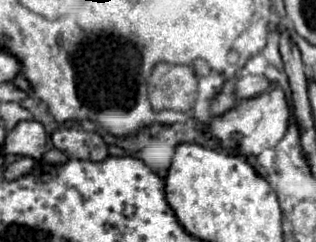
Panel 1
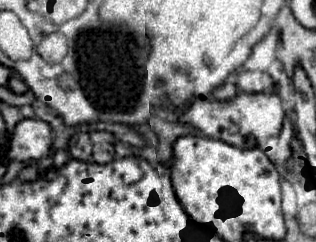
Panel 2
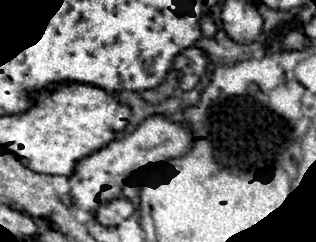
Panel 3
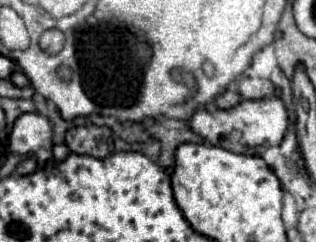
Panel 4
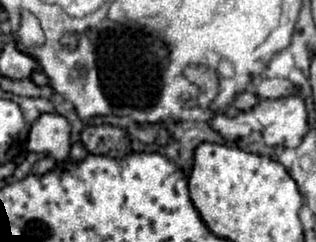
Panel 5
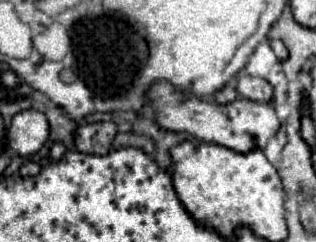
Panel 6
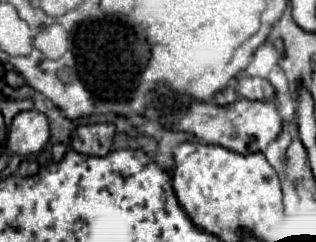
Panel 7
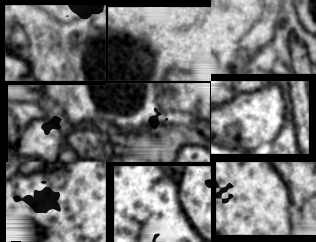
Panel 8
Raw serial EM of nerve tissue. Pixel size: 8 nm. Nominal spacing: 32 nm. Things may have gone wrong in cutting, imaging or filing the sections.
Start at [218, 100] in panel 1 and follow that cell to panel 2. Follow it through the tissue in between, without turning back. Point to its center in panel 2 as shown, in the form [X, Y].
[226, 91]

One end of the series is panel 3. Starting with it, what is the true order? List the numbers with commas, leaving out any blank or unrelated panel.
3, 6, 7, 2, 4, 5, 8, 1

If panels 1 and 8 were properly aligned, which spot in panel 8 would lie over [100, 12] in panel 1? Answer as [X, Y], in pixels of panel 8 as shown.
[113, 17]

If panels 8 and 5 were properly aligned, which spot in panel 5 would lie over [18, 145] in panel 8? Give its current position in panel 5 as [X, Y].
[29, 140]

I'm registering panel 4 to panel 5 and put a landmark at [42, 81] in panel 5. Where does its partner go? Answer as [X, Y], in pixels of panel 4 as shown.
[24, 82]

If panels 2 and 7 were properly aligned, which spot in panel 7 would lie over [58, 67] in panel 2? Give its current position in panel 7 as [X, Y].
[57, 60]

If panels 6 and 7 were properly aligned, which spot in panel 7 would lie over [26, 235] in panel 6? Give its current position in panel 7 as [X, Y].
[26, 235]

